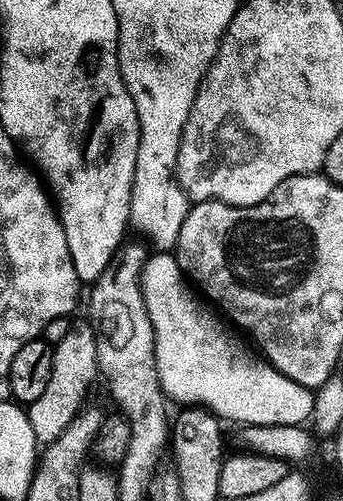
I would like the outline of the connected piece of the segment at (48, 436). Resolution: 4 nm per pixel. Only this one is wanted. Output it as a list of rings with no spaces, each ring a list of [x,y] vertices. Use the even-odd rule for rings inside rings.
[[[89,321],[76,322],[69,336],[55,347],[53,374],[44,396],[30,404],[27,411],[40,446],[48,447],[54,444],[66,433],[76,417],[82,414],[86,406],[84,403],[100,373],[95,328]]]

